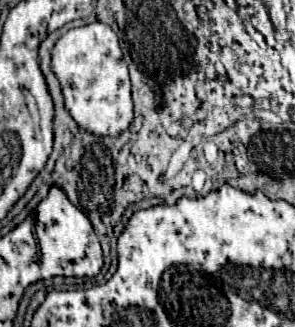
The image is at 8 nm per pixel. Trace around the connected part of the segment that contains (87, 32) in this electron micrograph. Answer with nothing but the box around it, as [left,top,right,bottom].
[52,22,132,136]

